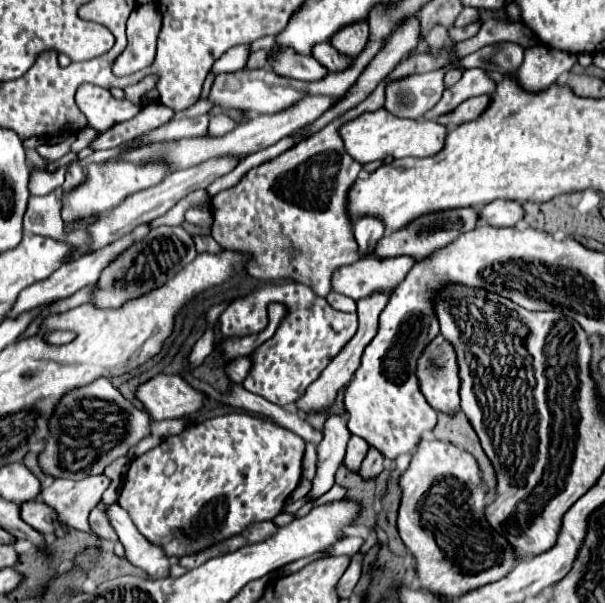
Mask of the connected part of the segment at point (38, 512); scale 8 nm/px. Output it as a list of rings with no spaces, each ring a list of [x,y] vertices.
[[[41,499],[23,503],[21,517],[23,521],[27,521],[27,525],[31,525],[33,529],[39,529],[39,533],[43,533],[45,537],[53,537],[55,529],[61,527],[61,523],[57,521],[57,515]]]

